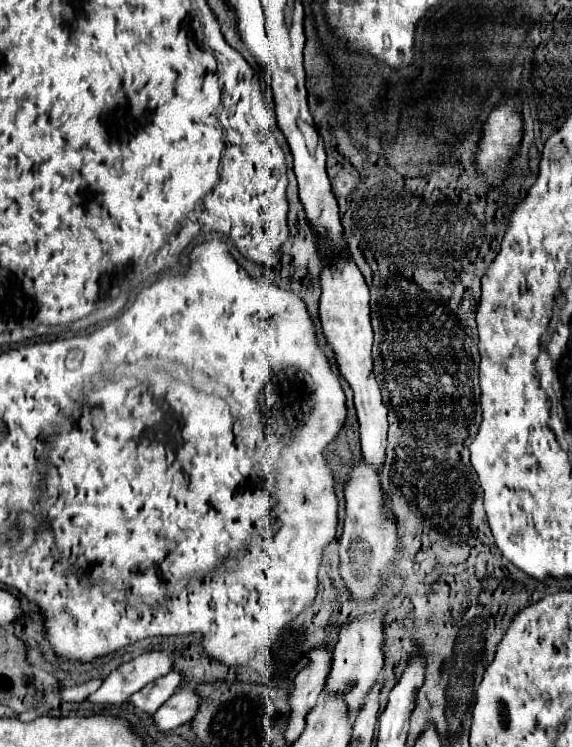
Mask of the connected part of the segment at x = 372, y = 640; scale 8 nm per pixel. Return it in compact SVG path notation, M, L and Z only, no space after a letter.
M365 613L355 617L351 623L347 623L341 633L339 639L333 647L333 659L331 659L331 669L327 675L327 683L325 689L327 693L343 693L345 687L351 687L345 693L345 701L347 701L347 713L349 719L355 719L355 713L361 709L363 705L363 697L365 693L375 685L375 681L381 675L383 669L383 615L381 613Z

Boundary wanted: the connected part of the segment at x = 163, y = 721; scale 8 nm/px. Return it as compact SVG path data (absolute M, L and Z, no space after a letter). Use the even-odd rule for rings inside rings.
M179 689L151 717L159 731L173 731L195 717L195 707L199 707L197 693L193 689Z

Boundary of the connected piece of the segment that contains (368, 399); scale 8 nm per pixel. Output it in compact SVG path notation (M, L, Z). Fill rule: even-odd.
M323 259L321 289L323 293L321 293L321 303L319 303L319 317L321 317L325 339L337 355L339 371L347 379L355 395L363 459L377 473L381 473L383 463L385 463L385 453L387 453L387 407L381 399L377 379L373 377L373 361L371 361L373 331L371 331L371 321L369 321L367 283L363 281L361 271L357 269L355 261L327 263L327 259Z

